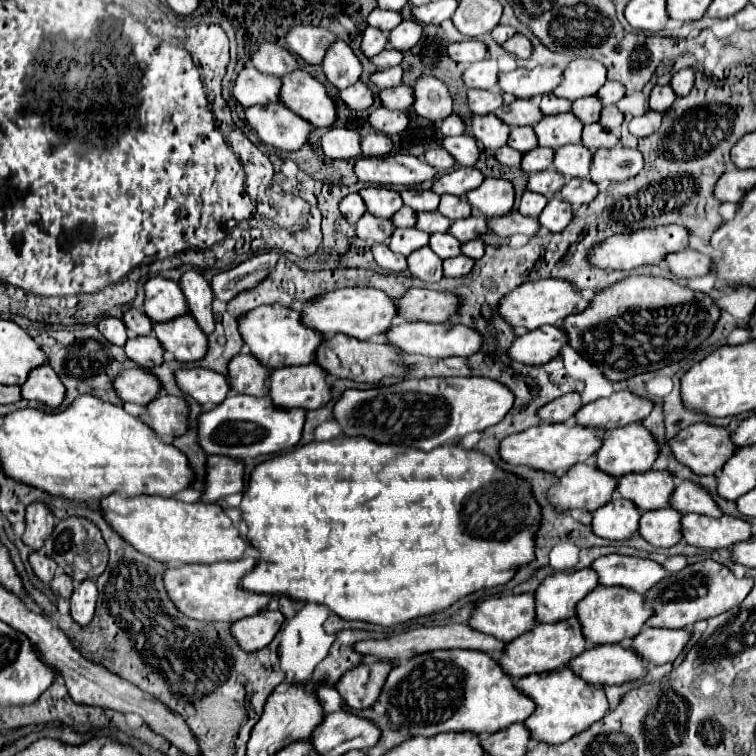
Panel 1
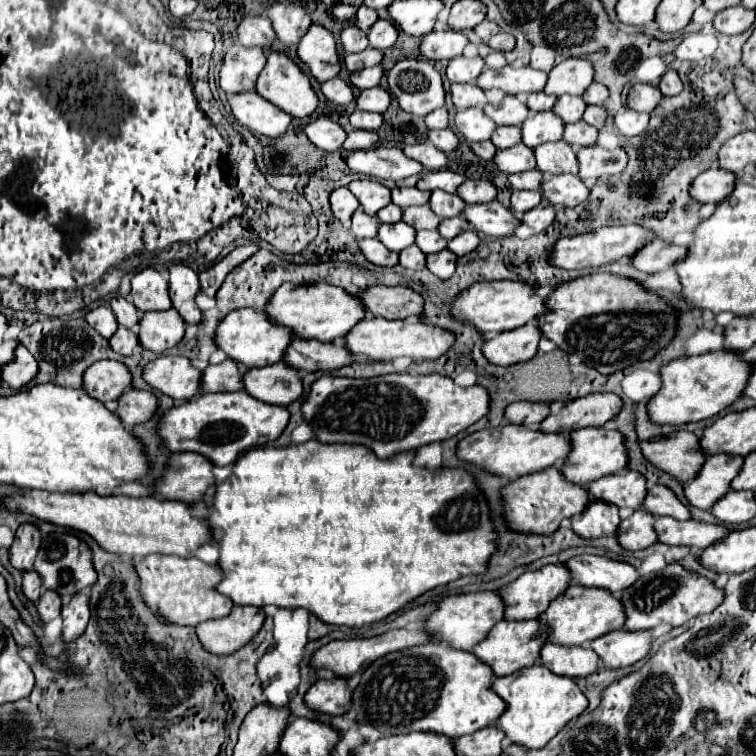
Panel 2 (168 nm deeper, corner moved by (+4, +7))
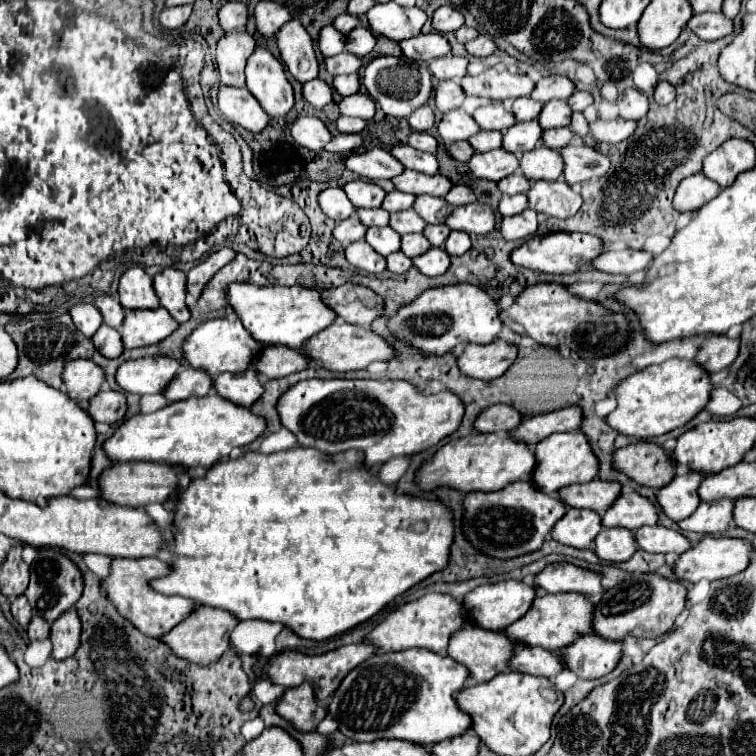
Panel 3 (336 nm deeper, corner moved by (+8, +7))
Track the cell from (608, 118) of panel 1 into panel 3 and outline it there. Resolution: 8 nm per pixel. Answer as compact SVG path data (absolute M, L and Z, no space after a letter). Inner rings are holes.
M574 112L574 114L572 114L570 130L572 130L572 132L576 132L576 136L580 136L580 138L584 138L584 136L588 134L590 126L588 126L588 120L584 118L584 114L582 114L582 112Z

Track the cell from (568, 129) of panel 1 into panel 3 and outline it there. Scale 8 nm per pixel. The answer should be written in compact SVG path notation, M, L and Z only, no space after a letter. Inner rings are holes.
M528 120L528 122L516 122L512 128L504 132L502 148L506 148L512 154L522 154L528 152L536 146L540 146L540 122L538 120Z

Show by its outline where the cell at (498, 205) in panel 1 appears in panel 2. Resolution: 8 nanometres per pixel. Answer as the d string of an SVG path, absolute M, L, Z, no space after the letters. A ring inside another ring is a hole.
M466 180L460 184L456 192L466 204L478 204L478 202L490 202L496 198L496 188L488 180Z

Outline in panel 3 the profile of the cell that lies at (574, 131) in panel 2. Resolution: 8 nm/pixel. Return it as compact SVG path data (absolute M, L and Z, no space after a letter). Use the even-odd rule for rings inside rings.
M552 128L552 130L546 130L542 136L544 146L548 146L552 150L560 150L560 148L568 146L572 138L574 138L574 132L570 128Z

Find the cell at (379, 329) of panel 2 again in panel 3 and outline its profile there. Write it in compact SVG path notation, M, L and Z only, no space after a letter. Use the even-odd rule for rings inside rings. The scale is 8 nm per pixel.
M334 322L324 332L318 332L304 344L306 356L312 360L320 360L324 368L334 372L350 372L350 370L362 370L368 368L372 362L388 362L396 356L396 350L386 342L386 338L374 334L370 328L360 328L356 324L348 322Z

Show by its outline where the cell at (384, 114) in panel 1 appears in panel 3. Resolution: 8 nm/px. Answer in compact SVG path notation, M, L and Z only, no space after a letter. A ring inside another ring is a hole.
M340 116L340 118L336 120L336 128L338 128L340 132L362 132L362 130L364 130L364 126L366 126L366 122L364 122L364 120L360 120L360 118Z

